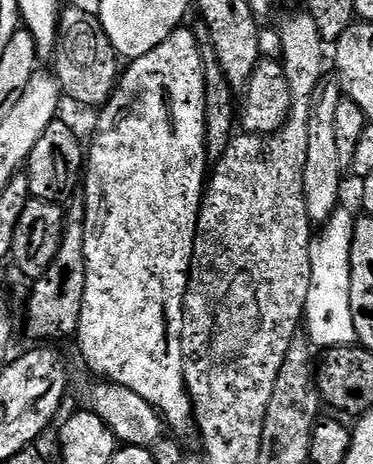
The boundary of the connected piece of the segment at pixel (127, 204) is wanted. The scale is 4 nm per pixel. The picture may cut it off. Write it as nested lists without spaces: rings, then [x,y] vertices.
[[[177,29],[173,31],[158,49],[150,49],[142,57],[131,60],[123,68],[118,86],[108,102],[99,112],[100,120],[96,123],[96,136],[92,139],[92,147],[86,151],[86,166],[82,172],[82,198],[84,201],[84,260],[86,261],[86,285],[82,297],[82,313],[78,317],[78,325],[74,342],[80,346],[80,355],[84,363],[92,371],[97,371],[101,380],[117,383],[126,389],[134,389],[142,401],[155,407],[160,412],[163,422],[172,426],[171,434],[193,434],[194,416],[192,399],[188,396],[188,387],[184,383],[184,358],[182,357],[182,321],[184,320],[184,298],[188,288],[188,273],[192,270],[192,250],[196,240],[196,222],[200,216],[200,201],[204,197],[206,186],[206,152],[204,150],[204,114],[206,113],[206,81],[204,66],[198,49],[195,30]]]

